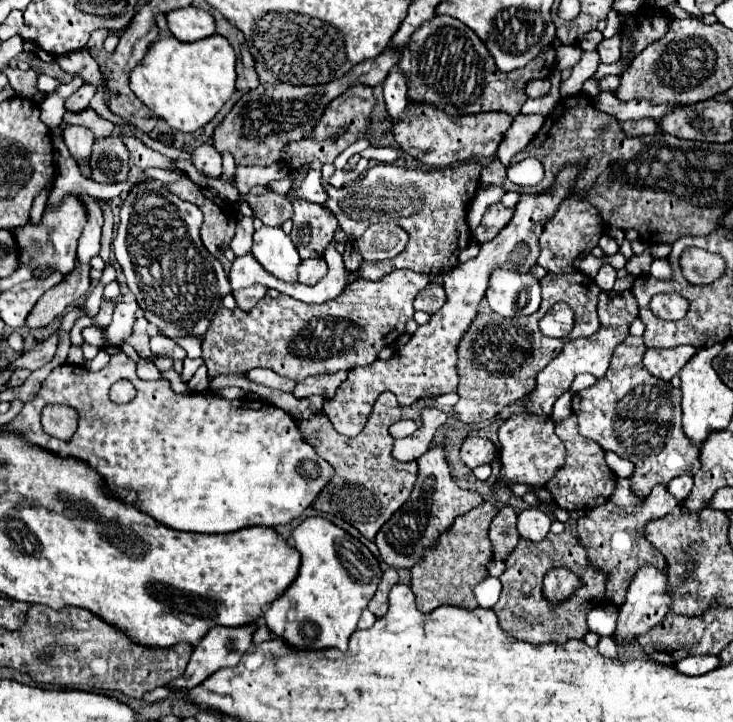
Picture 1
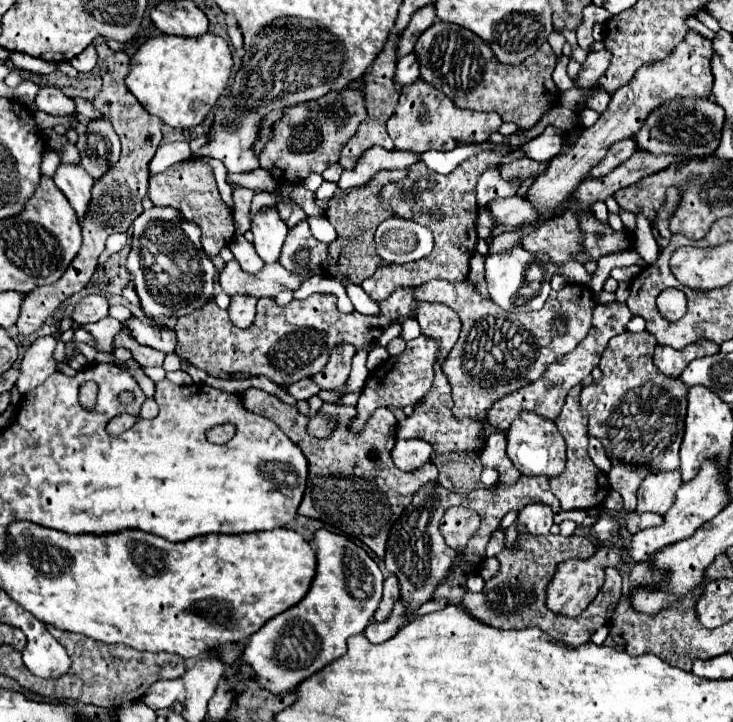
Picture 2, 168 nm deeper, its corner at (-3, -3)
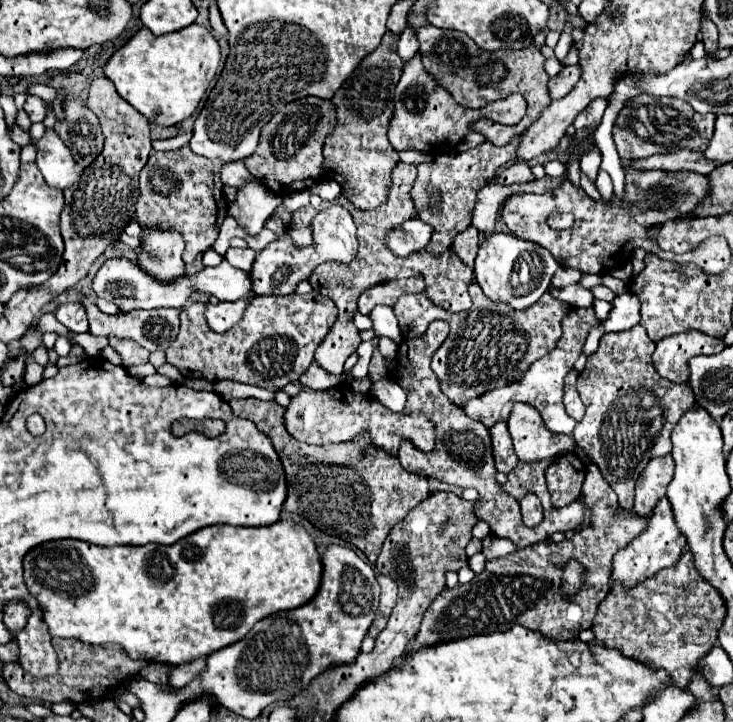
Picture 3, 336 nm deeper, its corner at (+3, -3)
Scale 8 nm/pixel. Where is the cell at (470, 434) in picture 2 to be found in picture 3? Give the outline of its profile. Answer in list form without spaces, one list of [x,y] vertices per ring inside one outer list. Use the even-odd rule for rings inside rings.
[[[434,320],[428,326],[424,336],[404,340],[398,348],[398,384],[406,390],[406,396],[408,396],[404,412],[420,410],[420,412],[428,414],[436,424],[436,446],[434,446],[434,450],[430,454],[424,454],[424,452],[416,450],[414,446],[402,446],[398,452],[400,464],[408,472],[420,470],[420,474],[426,478],[436,478],[440,482],[446,482],[446,484],[452,484],[458,488],[476,488],[480,494],[476,500],[476,506],[474,506],[476,518],[484,520],[496,538],[506,538],[506,540],[514,542],[518,550],[526,548],[530,544],[542,542],[542,540],[550,538],[550,534],[554,534],[554,532],[566,532],[566,530],[576,528],[584,516],[584,506],[580,502],[572,502],[570,506],[544,512],[544,520],[534,528],[524,526],[524,522],[520,518],[518,502],[514,498],[510,498],[510,494],[506,494],[500,488],[500,484],[496,482],[492,440],[490,440],[488,428],[482,422],[468,418],[460,406],[454,406],[442,394],[438,378],[430,370],[430,358],[432,358],[434,350],[446,340],[448,330],[450,330],[448,322]]]

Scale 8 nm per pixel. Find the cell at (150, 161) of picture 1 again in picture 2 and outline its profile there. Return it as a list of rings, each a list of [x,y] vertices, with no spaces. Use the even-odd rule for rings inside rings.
[[[194,158],[176,162],[172,168],[168,168],[162,174],[156,174],[150,178],[150,200],[154,206],[174,206],[182,212],[182,216],[202,228],[202,246],[208,256],[216,256],[228,242],[234,238],[234,220],[232,220],[232,210],[222,202],[214,174],[210,166],[196,162]]]

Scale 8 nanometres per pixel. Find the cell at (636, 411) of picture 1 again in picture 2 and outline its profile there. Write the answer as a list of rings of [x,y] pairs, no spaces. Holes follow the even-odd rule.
[[[622,332],[612,338],[602,354],[600,370],[604,378],[594,382],[580,392],[580,412],[588,420],[588,434],[598,438],[612,462],[612,470],[608,472],[610,486],[622,494],[624,508],[628,512],[636,510],[636,492],[644,478],[654,472],[670,472],[680,468],[680,444],[684,434],[684,418],[686,418],[686,394],[688,386],[676,378],[664,376],[654,364],[652,354],[656,348],[656,338],[650,332]]]

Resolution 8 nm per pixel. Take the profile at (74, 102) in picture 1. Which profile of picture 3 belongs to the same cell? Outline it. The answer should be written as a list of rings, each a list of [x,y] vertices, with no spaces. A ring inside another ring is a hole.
[[[28,96],[24,102],[24,110],[26,110],[30,122],[42,122],[42,118],[46,116],[46,102],[42,102],[36,96]]]

